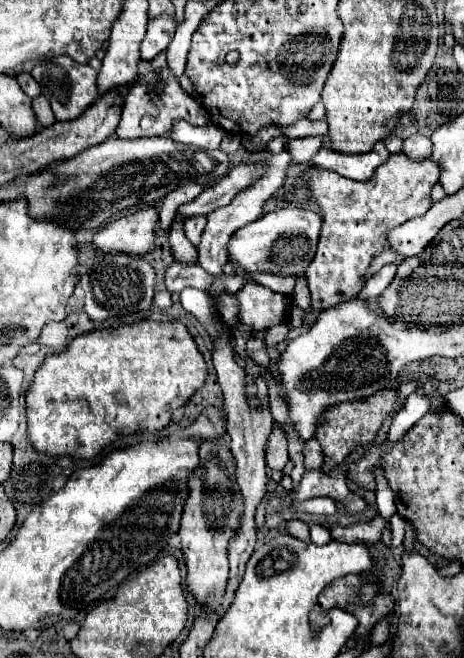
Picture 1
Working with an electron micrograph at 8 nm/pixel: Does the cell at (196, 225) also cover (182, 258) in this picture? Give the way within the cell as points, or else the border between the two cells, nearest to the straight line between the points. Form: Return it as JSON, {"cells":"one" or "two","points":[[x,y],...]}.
{"cells":"two","points":[[183,222],[182,229],[184,229],[185,236],[192,242],[192,245],[198,247]]}

